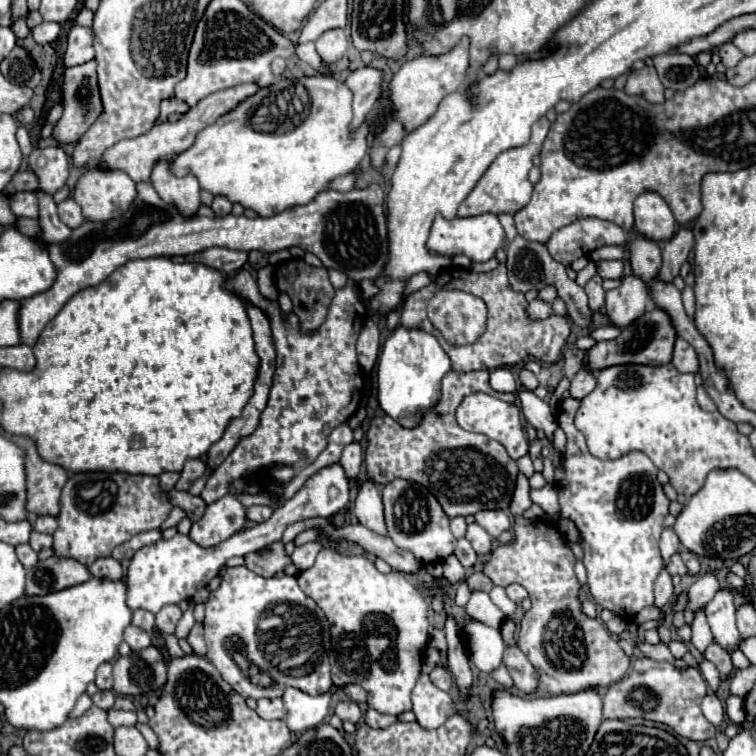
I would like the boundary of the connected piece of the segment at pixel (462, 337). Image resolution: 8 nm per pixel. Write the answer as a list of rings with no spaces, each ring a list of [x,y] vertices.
[[[437,291],[427,303],[429,321],[453,345],[469,345],[485,331],[487,307],[465,291]]]

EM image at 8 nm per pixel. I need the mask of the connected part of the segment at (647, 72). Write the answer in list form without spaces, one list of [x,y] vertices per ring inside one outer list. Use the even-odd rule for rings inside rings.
[[[643,67],[639,71],[633,71],[625,85],[627,95],[641,95],[649,103],[663,103],[665,101],[663,91],[665,89],[661,87],[661,81],[657,79],[657,71],[653,71],[653,67]]]

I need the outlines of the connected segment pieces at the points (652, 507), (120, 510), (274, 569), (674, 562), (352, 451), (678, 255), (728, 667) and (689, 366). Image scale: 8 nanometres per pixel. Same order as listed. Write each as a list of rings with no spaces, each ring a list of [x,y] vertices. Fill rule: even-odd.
[[[567,397],[557,407],[557,423],[567,435],[567,451],[565,451],[565,477],[557,483],[561,517],[571,519],[581,531],[581,547],[585,551],[583,563],[587,567],[587,585],[603,609],[609,609],[629,621],[643,607],[653,605],[653,583],[663,567],[659,555],[659,537],[663,531],[663,519],[669,513],[669,499],[663,493],[661,483],[657,481],[657,467],[643,451],[631,451],[615,461],[601,461],[587,451],[585,437],[575,429],[573,417],[579,409],[581,401]]]
[[[71,473],[61,489],[59,527],[53,533],[55,555],[73,557],[91,565],[97,557],[109,557],[111,551],[133,535],[161,527],[171,511],[171,501],[151,475],[131,473]]]
[[[275,541],[257,553],[245,555],[245,567],[261,577],[273,577],[287,565],[291,565],[291,557],[285,553],[283,541]]]
[[[673,555],[669,559],[669,563],[667,563],[667,571],[671,575],[685,575],[687,573],[687,567],[685,567],[685,563],[683,563],[683,559],[679,555]]]
[[[349,443],[345,449],[343,449],[343,455],[341,455],[341,465],[345,467],[345,473],[351,477],[357,477],[359,473],[359,467],[361,467],[361,459],[363,459],[363,449],[361,449],[361,443]]]
[[[679,229],[669,241],[663,245],[663,267],[657,273],[657,281],[673,281],[679,275],[679,267],[689,257],[693,249],[693,233],[689,229]]]
[[[711,643],[711,645],[707,647],[707,651],[705,651],[703,657],[717,667],[721,679],[727,679],[727,677],[733,673],[733,663],[731,663],[729,653],[727,653],[723,647],[719,647],[717,643]]]
[[[677,339],[675,343],[675,351],[673,351],[673,367],[681,373],[697,373],[699,371],[699,361],[697,361],[697,353],[695,349],[683,341],[683,339]]]

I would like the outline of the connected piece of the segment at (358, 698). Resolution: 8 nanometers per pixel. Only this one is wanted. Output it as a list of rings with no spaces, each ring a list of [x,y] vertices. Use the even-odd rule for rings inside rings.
[[[345,685],[345,687],[343,687],[343,693],[345,693],[351,701],[355,701],[355,703],[359,703],[359,705],[363,705],[363,703],[367,701],[367,693],[365,693],[365,689],[359,687],[359,685]]]

